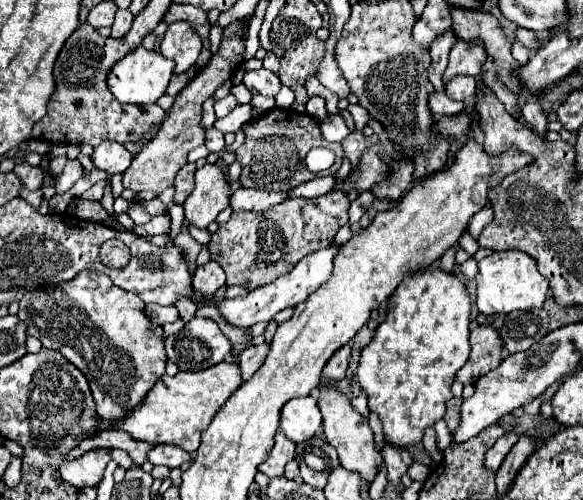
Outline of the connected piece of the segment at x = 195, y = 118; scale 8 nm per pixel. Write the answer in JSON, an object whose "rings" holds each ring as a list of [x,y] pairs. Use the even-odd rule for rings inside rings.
{"rings":[[[235,20],[231,26],[225,26],[223,30],[223,40],[219,44],[219,50],[213,54],[209,64],[197,72],[195,78],[175,96],[175,102],[169,110],[167,120],[161,124],[159,132],[141,148],[141,152],[133,158],[131,166],[123,172],[123,186],[131,188],[135,192],[141,190],[153,190],[161,194],[165,188],[173,186],[175,174],[187,164],[187,154],[191,148],[201,146],[205,142],[205,132],[199,126],[201,122],[201,104],[213,96],[217,86],[227,82],[231,74],[241,66],[245,58],[245,32],[247,32],[247,22]]]}

